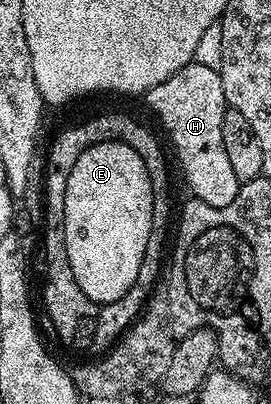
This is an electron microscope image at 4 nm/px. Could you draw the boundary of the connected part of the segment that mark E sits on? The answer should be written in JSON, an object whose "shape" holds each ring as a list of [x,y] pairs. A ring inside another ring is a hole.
{"shape":[[[106,141],[92,144],[75,161],[67,177],[65,194],[65,244],[67,261],[71,261],[71,273],[79,281],[79,289],[94,305],[119,301],[135,285],[143,257],[147,253],[149,235],[153,232],[153,186],[147,173],[147,165],[136,149],[127,141]]]}

